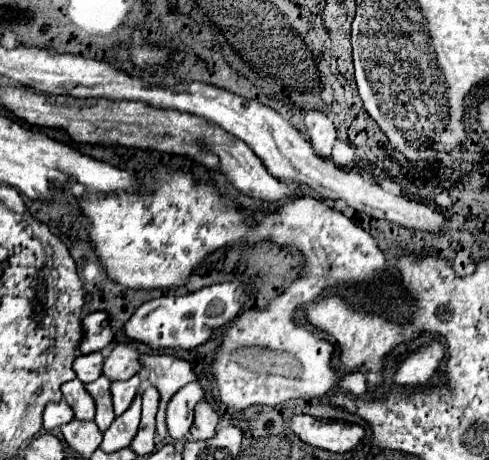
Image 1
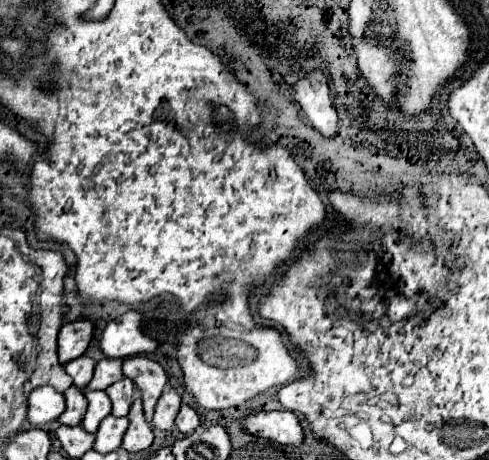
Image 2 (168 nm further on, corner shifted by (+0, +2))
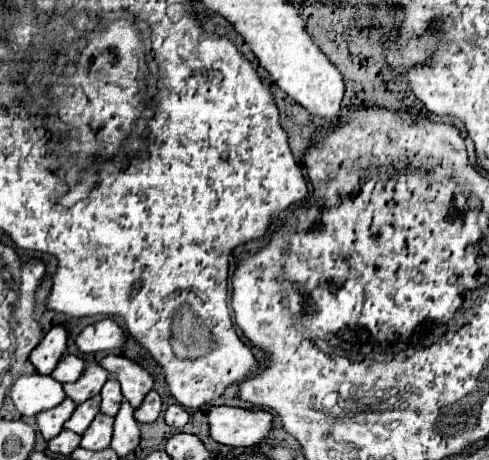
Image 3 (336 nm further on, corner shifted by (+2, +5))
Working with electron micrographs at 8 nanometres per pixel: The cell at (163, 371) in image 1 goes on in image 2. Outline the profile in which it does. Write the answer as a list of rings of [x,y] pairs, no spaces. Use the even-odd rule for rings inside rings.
[[[128,357],[122,363],[122,373],[124,373],[124,377],[132,379],[136,389],[142,391],[144,417],[150,423],[152,413],[154,413],[154,405],[162,393],[162,387],[168,381],[164,369],[148,357]]]

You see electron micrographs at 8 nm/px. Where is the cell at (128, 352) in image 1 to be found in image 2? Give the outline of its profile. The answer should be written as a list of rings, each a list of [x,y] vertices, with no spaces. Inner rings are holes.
[[[102,359],[102,361],[98,361],[92,381],[86,387],[82,387],[82,391],[84,393],[86,391],[96,391],[96,389],[104,391],[108,385],[116,383],[118,379],[122,379],[124,375],[120,373],[120,365],[122,365],[120,359]]]

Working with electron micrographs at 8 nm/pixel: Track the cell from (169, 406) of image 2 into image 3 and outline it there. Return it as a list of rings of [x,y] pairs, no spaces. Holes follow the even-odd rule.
[[[150,390],[134,416],[138,422],[154,422],[160,416],[160,412],[162,412],[162,398],[156,390]]]

